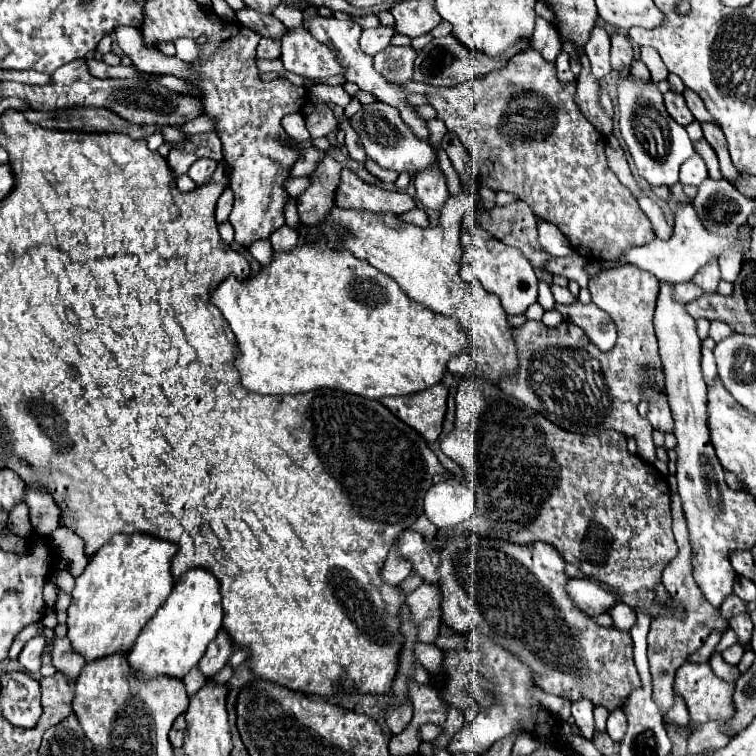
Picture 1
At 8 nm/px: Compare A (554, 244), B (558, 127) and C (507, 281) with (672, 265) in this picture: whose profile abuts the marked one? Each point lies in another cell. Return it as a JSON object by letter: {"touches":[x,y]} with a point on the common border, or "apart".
{"A":"apart","B":{"touches":[635,246]},"C":"apart"}

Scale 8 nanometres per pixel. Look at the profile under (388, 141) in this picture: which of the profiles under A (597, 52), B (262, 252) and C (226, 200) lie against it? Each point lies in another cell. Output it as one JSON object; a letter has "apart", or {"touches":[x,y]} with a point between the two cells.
{"A":"apart","B":"apart","C":"apart"}

